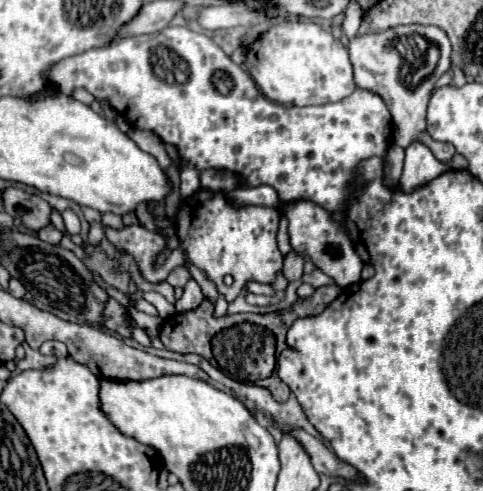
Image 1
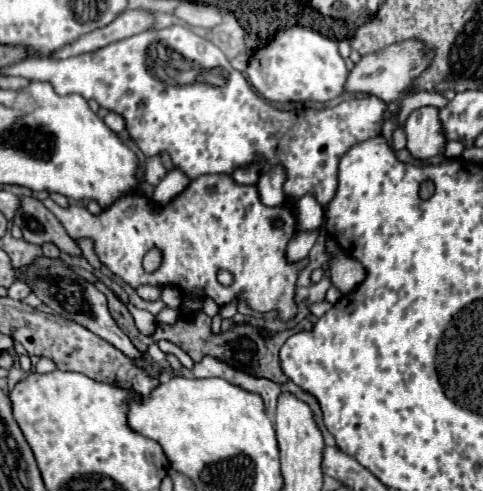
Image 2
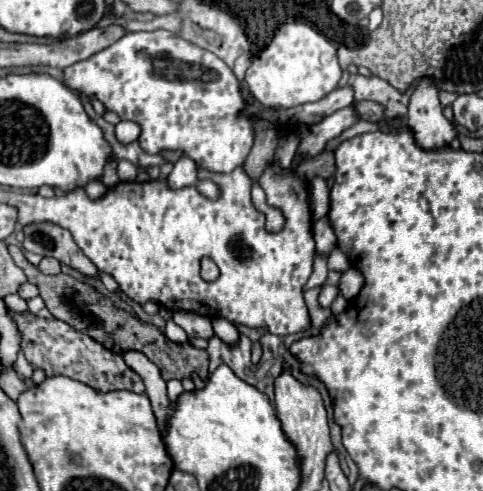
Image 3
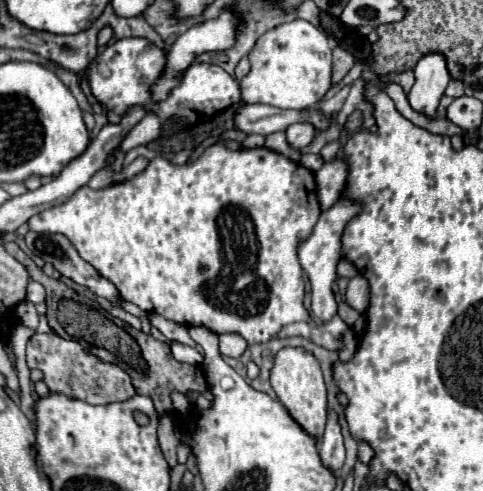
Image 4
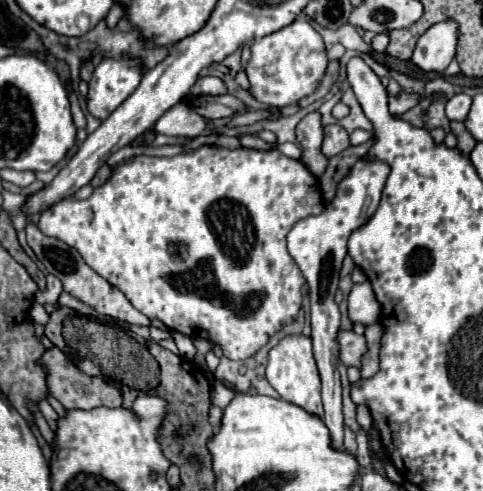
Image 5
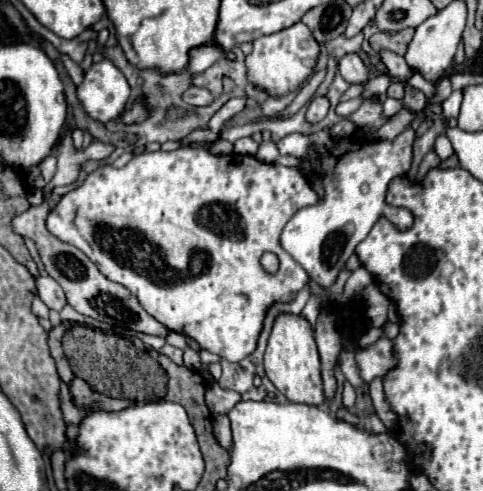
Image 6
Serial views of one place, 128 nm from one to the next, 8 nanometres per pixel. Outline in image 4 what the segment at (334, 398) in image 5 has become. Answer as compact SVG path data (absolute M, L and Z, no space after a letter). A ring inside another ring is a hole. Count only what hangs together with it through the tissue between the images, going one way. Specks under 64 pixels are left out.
M342 194L342 198L332 208L324 210L320 214L312 236L304 244L300 244L300 250L298 250L300 264L302 264L304 272L310 276L310 284L312 284L312 312L314 312L314 316L318 316L324 322L328 322L332 316L336 316L338 306L336 306L336 300L334 300L334 294L332 294L332 284L336 280L336 264L342 258L340 238L342 238L342 232L344 232L344 226L348 224L348 220L352 220L358 212L360 212L360 204L350 202ZM328 412L328 424L326 424L326 432L324 432L324 440L320 444L320 460L324 464L324 468L328 468L330 472L338 474L340 468L344 466L344 442L342 442L342 434L340 434L340 426L336 420L336 412Z

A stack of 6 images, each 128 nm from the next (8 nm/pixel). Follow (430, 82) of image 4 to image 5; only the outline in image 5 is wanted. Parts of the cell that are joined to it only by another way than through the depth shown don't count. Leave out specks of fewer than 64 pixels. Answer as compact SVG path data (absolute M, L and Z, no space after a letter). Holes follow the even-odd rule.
M446 20L434 24L420 36L412 62L424 72L444 72L456 54L456 22ZM408 94L408 96L392 96L388 102L390 102L390 112L394 116L402 116L408 108L414 108L422 98L418 94Z

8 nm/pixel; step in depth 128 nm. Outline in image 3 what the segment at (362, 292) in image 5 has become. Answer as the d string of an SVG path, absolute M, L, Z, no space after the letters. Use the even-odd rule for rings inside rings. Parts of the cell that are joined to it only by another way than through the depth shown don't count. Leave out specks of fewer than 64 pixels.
M350 266L348 270L342 272L342 276L340 276L340 286L338 286L338 288L340 288L340 292L342 292L342 296L344 296L346 300L356 298L362 286L364 286L364 276L362 276L356 268Z

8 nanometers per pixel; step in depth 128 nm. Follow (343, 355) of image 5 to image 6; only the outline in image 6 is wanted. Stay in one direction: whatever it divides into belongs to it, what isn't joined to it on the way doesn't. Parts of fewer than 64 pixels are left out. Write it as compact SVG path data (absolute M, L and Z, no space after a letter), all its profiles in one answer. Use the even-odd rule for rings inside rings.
M380 338L378 342L356 350L356 366L364 382L370 382L376 376L382 378L392 364L396 364L396 360L392 356L392 342L388 338Z

